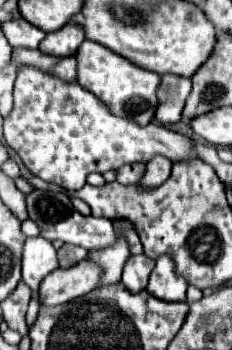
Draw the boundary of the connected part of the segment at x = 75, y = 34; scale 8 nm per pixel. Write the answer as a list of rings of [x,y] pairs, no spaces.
[[[68,22],[66,26],[62,26],[62,30],[50,32],[46,34],[46,38],[40,42],[38,50],[48,54],[48,56],[56,56],[56,58],[68,58],[74,56],[78,46],[84,42],[84,30],[82,26],[76,26],[74,22]]]

